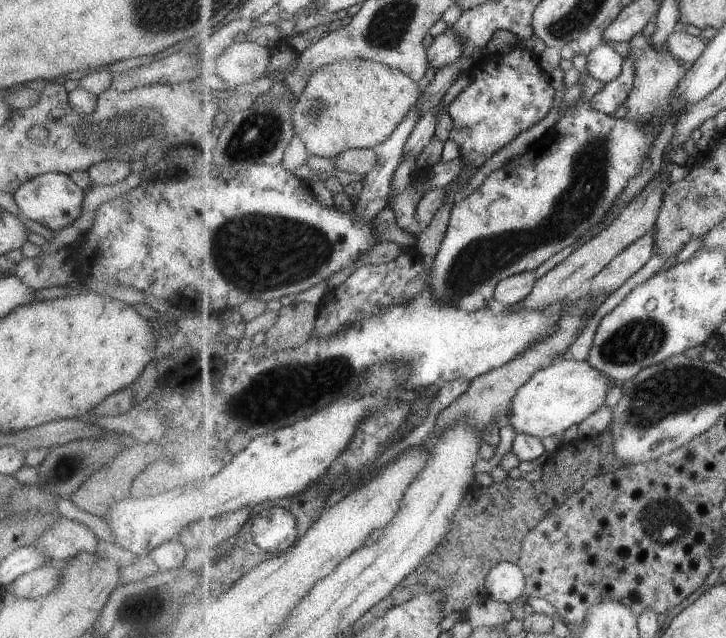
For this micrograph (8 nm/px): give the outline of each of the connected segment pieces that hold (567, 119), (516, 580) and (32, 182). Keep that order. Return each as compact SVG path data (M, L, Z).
M578 55L572 63L576 70L581 70L578 82L583 83L583 94L578 103L561 116L543 140L522 156L493 171L471 195L455 202L445 239L429 278L438 299L468 311L494 305L497 284L518 273L535 271L598 224L637 175L649 152L651 154L651 144L659 128L593 110L588 101L595 95L597 80L588 74L588 56Z
M505 561L493 568L486 578L486 587L489 598L510 603L525 594L525 574L518 564Z
M46 173L23 182L12 197L23 217L43 225L56 234L79 217L84 192L85 190L79 189L69 176L62 173Z

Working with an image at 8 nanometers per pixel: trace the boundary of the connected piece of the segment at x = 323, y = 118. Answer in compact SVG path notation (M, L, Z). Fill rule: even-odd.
M368 59L339 60L312 75L294 106L294 132L304 142L307 152L318 157L335 158L348 149L373 149L400 127L421 96L420 84L397 68Z

